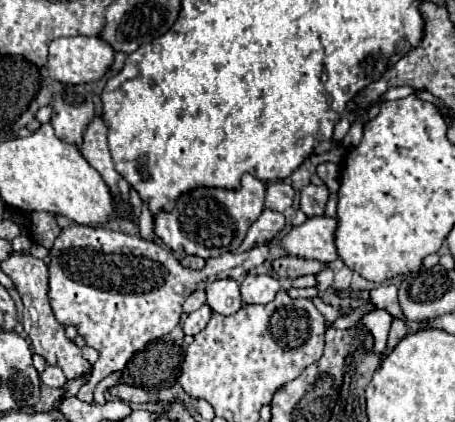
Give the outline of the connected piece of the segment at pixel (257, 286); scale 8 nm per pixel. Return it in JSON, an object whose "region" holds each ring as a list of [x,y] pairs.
{"region":[[[247,275],[241,283],[241,295],[245,303],[269,303],[281,289],[273,275]]]}

